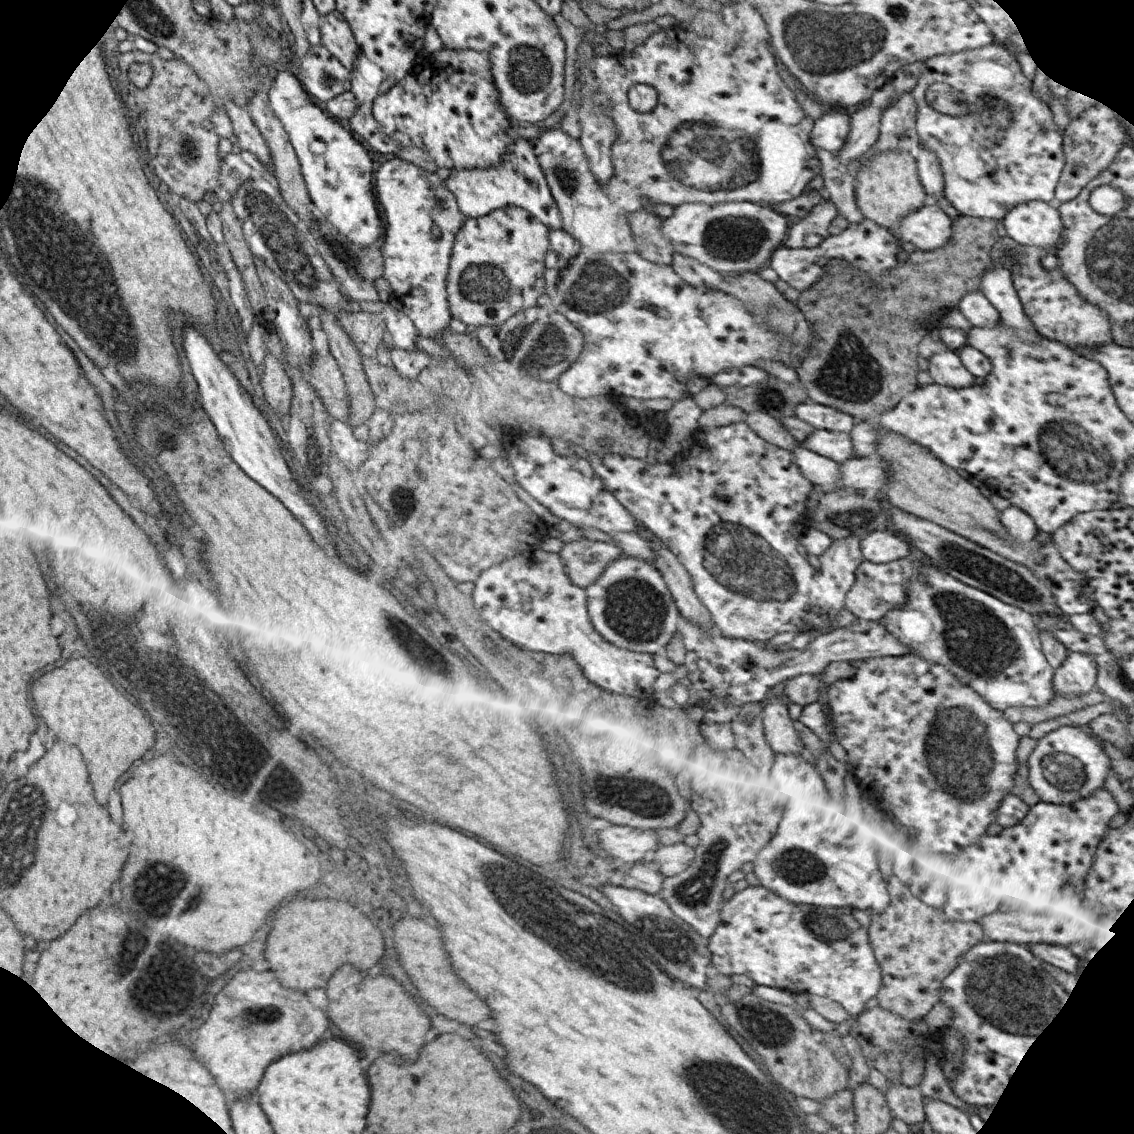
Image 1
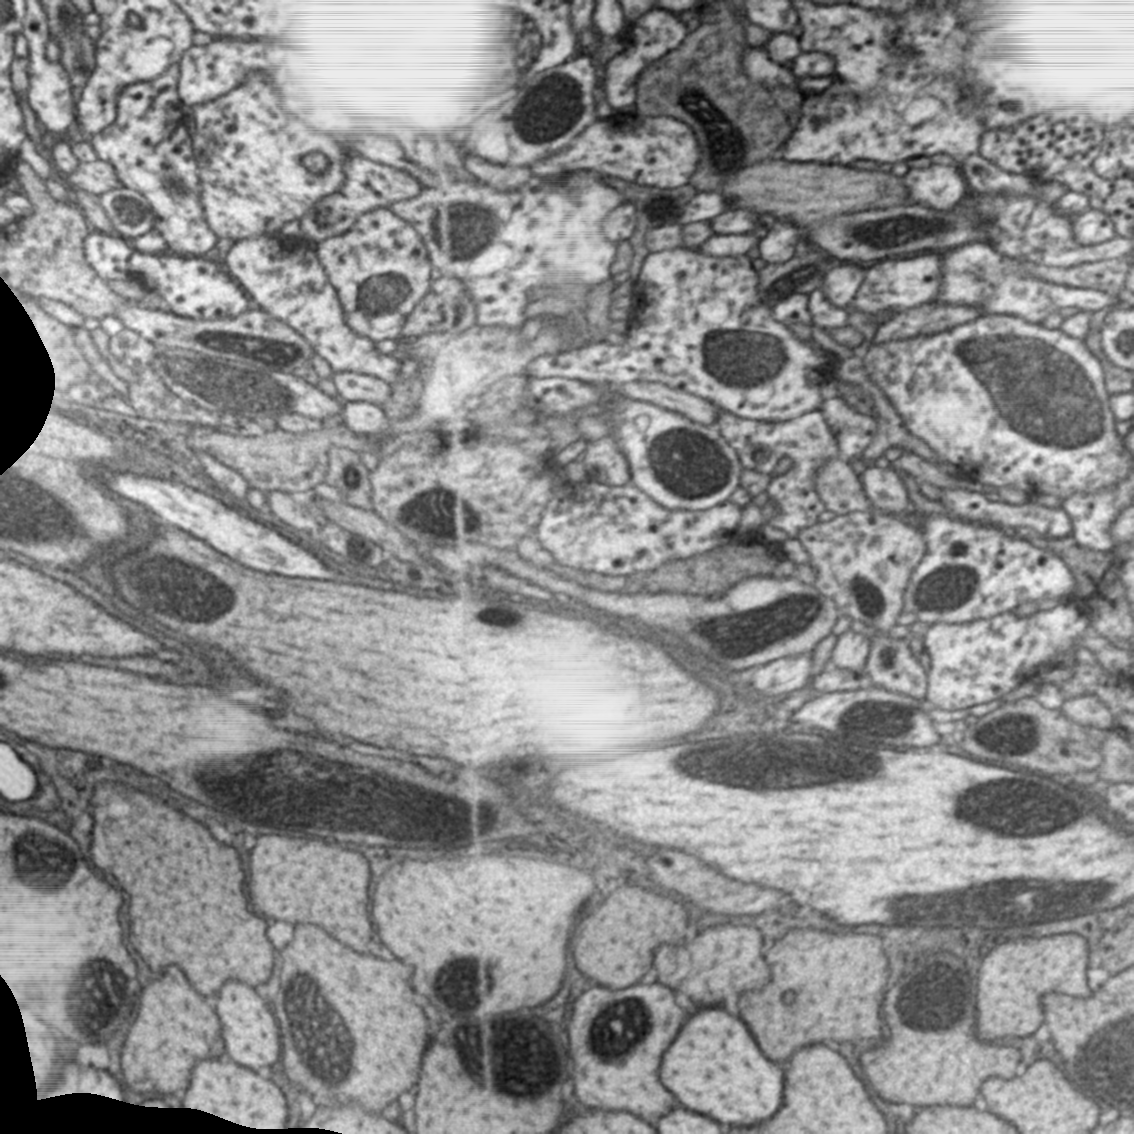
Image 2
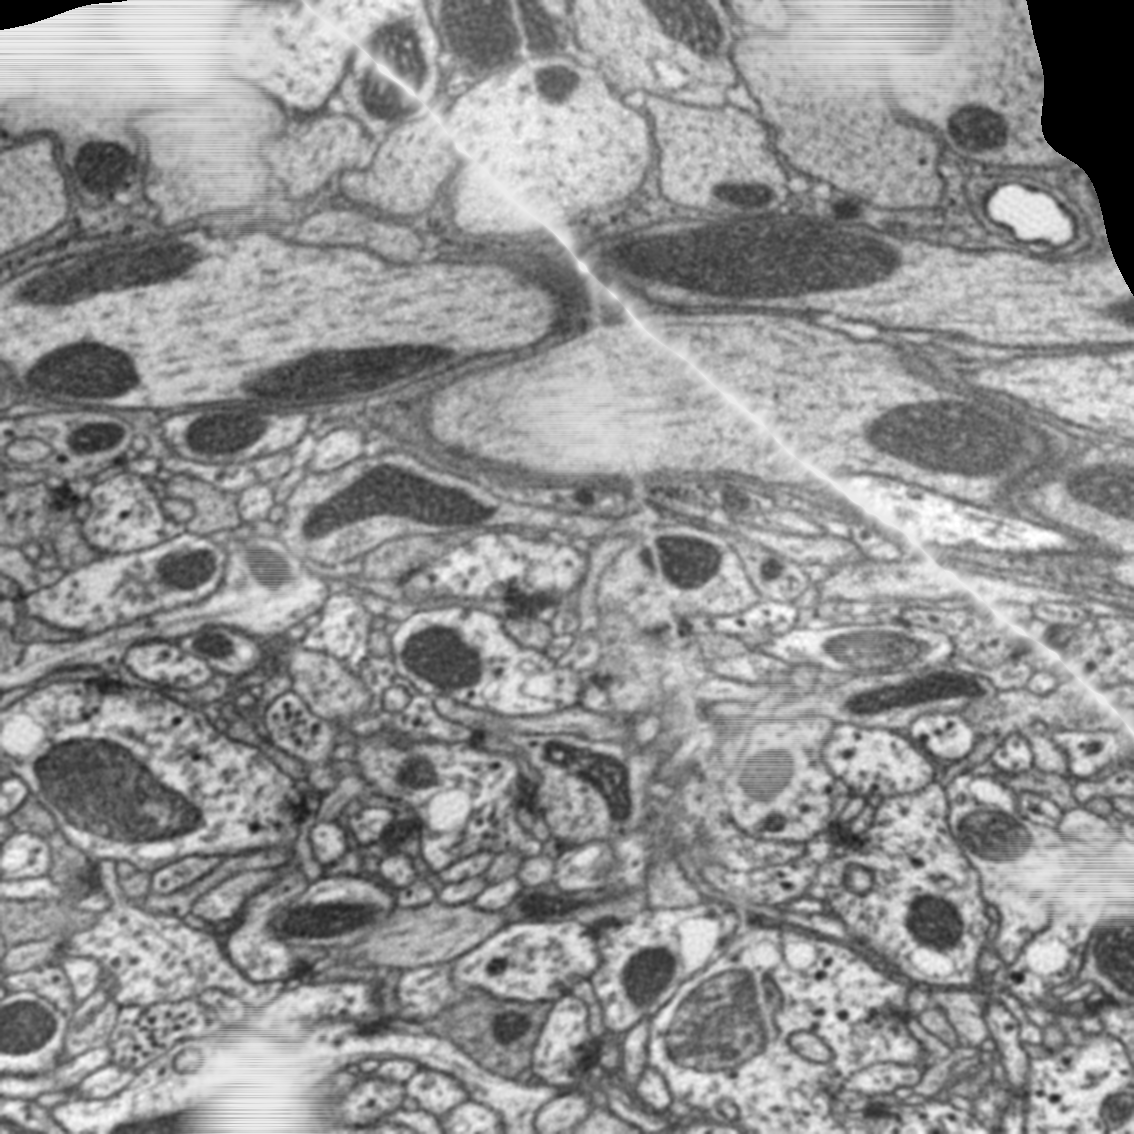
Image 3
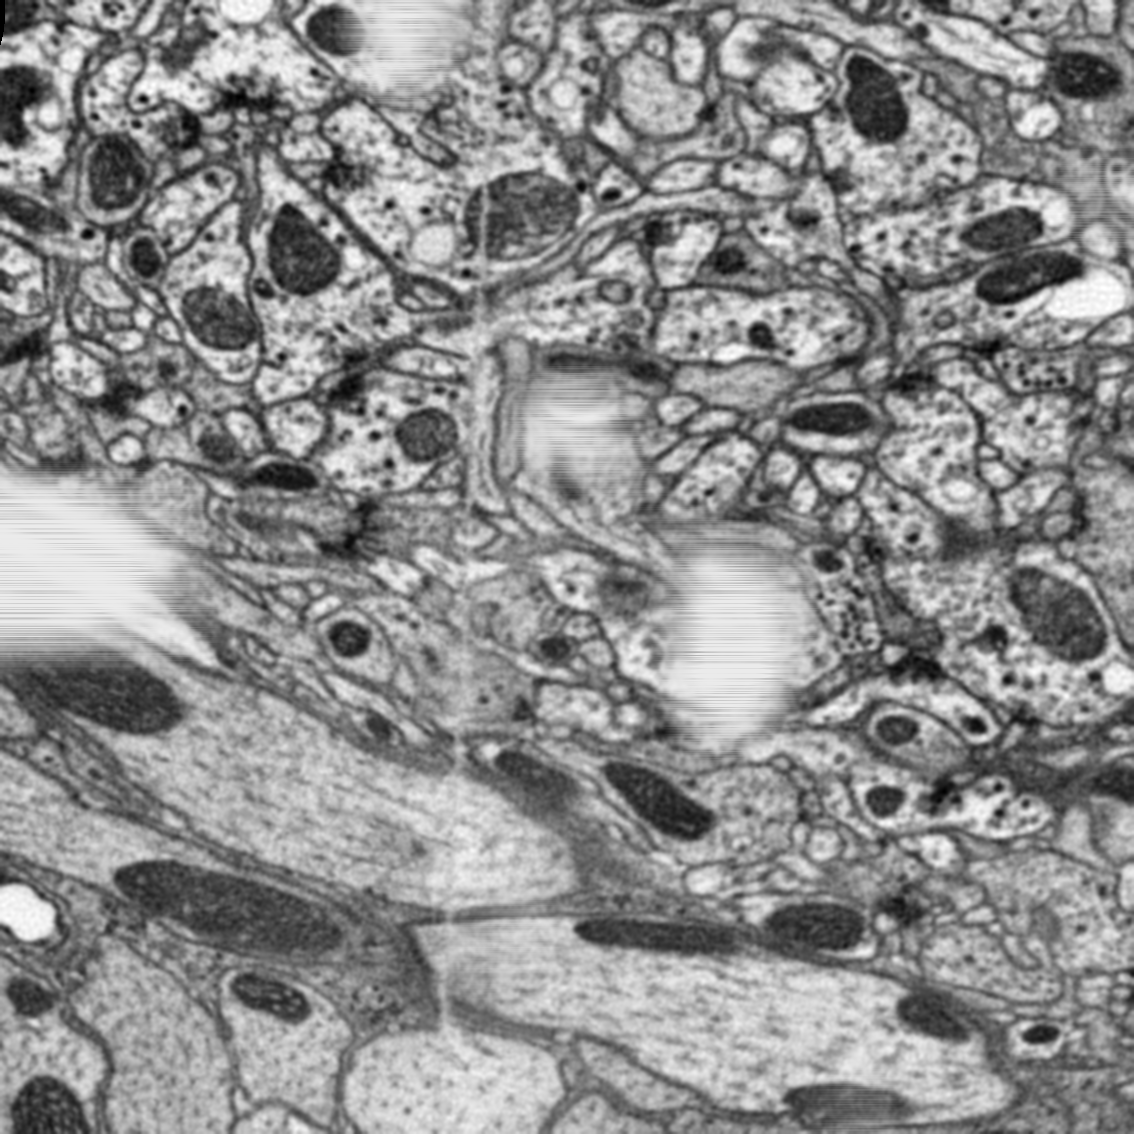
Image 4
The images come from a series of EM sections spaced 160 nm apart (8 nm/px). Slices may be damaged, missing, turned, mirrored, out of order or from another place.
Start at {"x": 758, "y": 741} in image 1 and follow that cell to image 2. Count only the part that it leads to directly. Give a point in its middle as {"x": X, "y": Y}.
{"x": 842, "y": 488}

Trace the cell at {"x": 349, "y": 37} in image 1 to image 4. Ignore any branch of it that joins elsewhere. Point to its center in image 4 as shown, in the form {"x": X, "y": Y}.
{"x": 103, "y": 289}

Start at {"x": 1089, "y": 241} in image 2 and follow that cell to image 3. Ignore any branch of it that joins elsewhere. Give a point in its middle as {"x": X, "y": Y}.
{"x": 83, "y": 973}

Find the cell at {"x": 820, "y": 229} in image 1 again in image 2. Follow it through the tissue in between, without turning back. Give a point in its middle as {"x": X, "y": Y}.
{"x": 609, "y": 16}

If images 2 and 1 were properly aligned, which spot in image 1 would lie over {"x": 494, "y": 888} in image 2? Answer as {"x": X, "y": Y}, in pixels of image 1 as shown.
{"x": 238, "y": 841}

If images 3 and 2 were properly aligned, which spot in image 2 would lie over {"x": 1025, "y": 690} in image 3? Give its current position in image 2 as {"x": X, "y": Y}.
{"x": 120, "y": 325}

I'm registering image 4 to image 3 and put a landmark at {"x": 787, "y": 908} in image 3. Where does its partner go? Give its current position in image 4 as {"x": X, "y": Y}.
{"x": 434, "y": 306}

